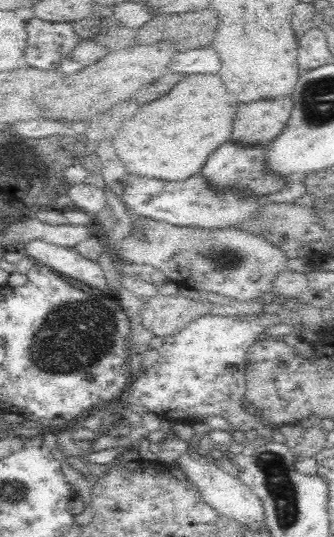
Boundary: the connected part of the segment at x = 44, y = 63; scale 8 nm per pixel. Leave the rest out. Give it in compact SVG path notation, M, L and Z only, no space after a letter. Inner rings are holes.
M37 17L25 21L27 27L27 47L25 59L31 67L37 69L55 69L61 59L69 55L84 36L79 36L70 25L65 23L49 23Z

